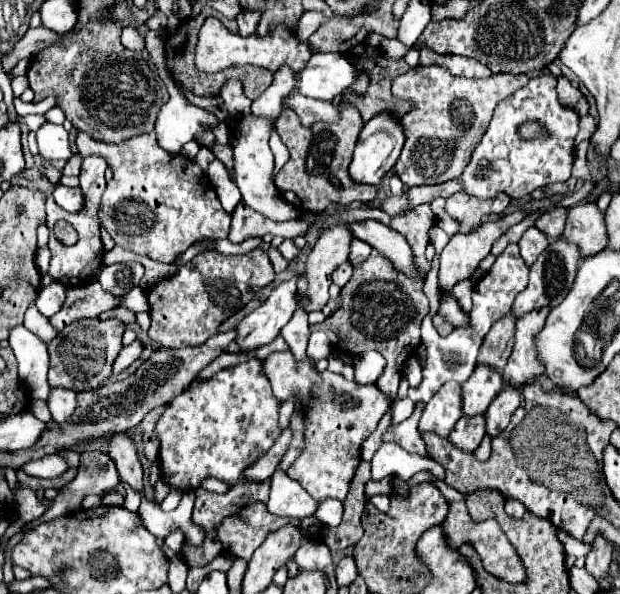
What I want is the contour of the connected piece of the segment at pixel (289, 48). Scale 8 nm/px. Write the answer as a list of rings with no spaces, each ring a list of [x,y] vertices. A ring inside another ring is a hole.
[[[209,17],[199,32],[195,66],[203,72],[219,72],[235,64],[256,65],[266,68],[269,72],[277,72],[281,66],[289,66],[295,74],[299,74],[303,70],[303,64],[307,64],[311,56],[313,56],[311,44],[307,40],[299,40],[299,36],[293,30],[289,30],[285,24],[277,24],[273,32],[267,36],[259,36],[257,32],[251,36],[239,36],[227,32],[218,19]]]

